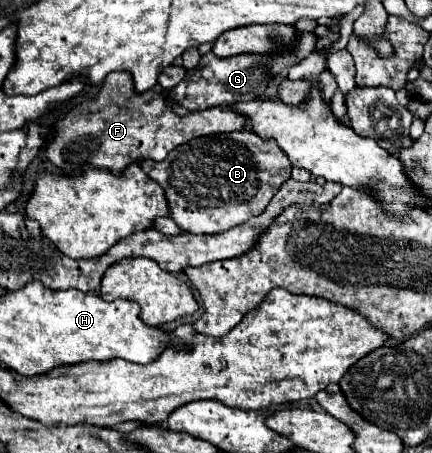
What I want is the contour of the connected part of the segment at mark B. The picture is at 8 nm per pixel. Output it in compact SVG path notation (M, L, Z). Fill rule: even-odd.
M246 129L192 139L170 151L164 161L142 161L140 167L166 191L170 217L196 235L216 235L260 215L292 169L272 141L262 141Z

